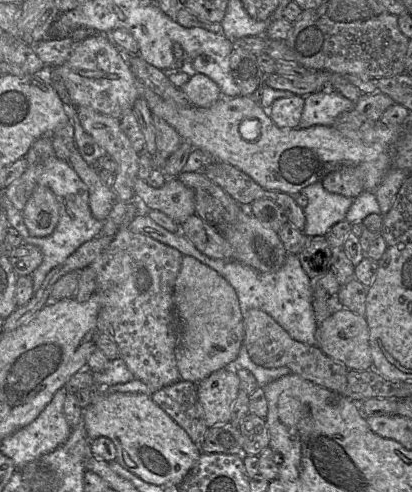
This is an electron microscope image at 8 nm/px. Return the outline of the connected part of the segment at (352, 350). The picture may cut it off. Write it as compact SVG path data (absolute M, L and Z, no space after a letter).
M345 308L334 311L318 324L315 339L316 346L324 354L343 363L349 370L373 369L365 317Z

